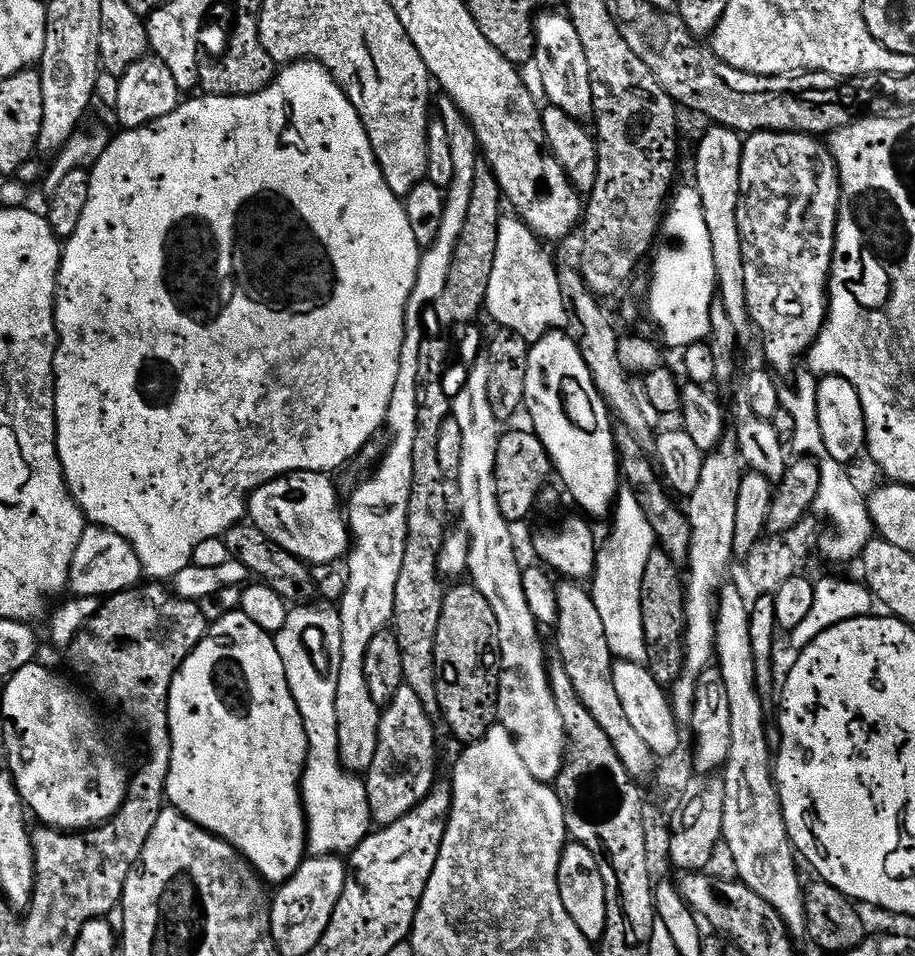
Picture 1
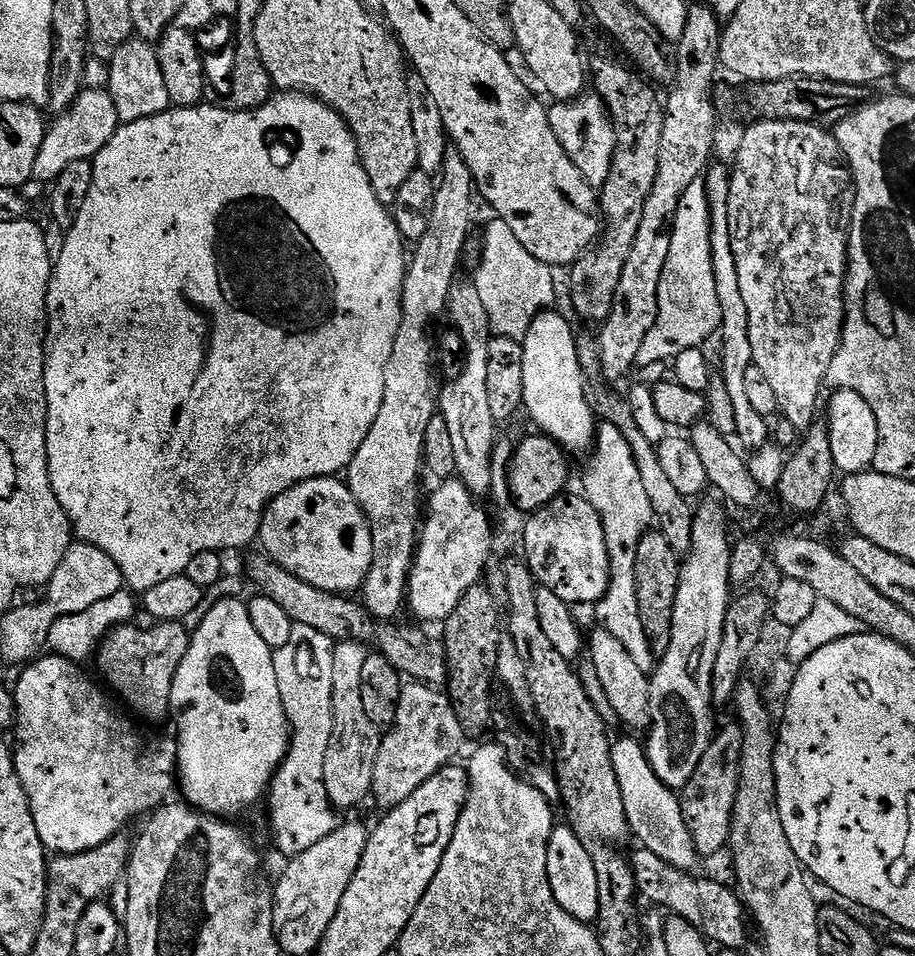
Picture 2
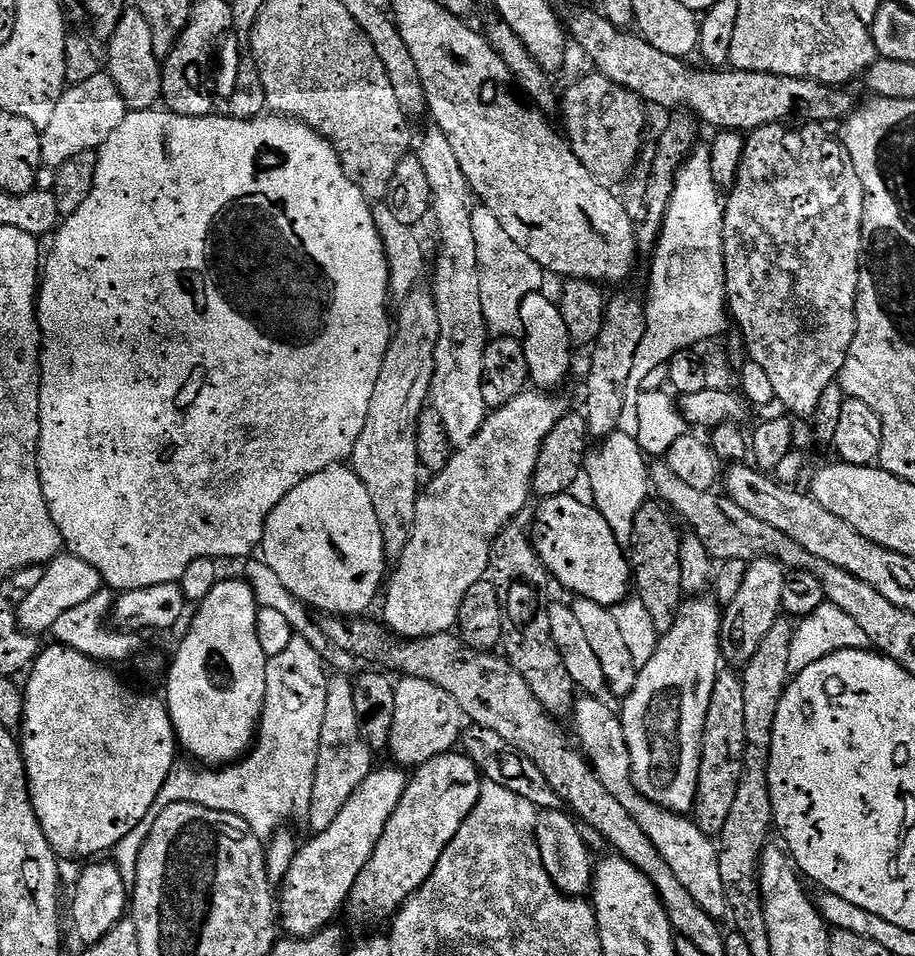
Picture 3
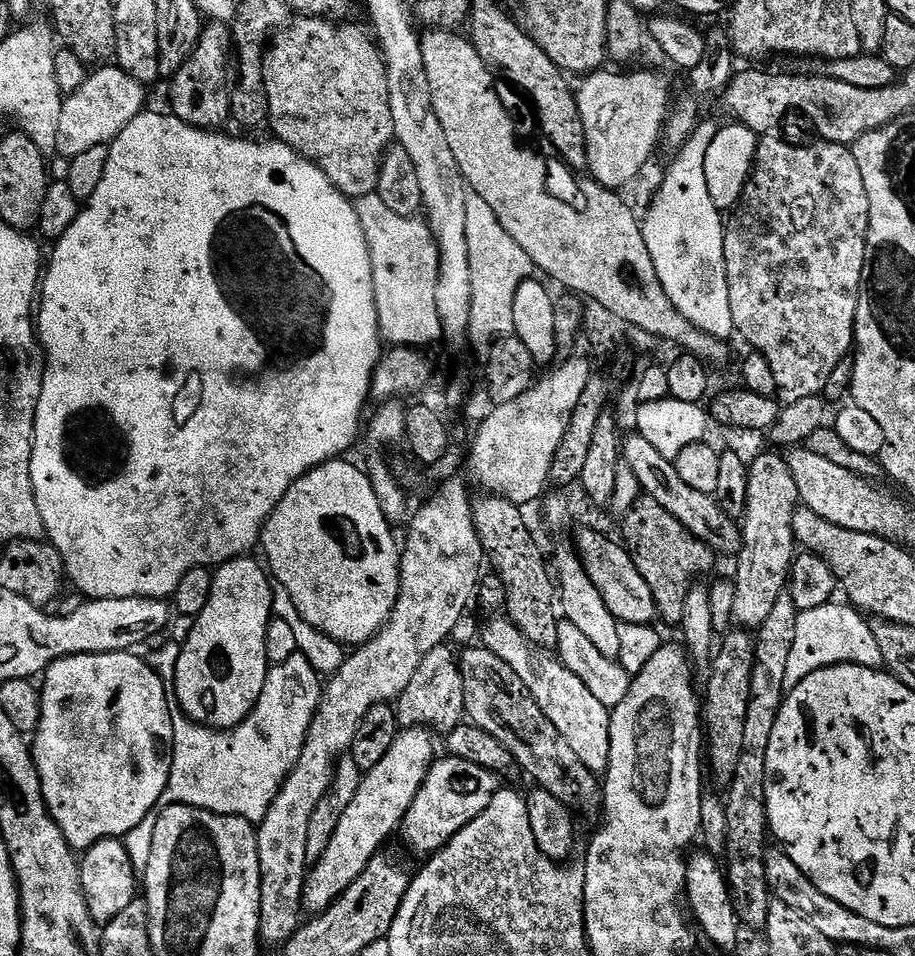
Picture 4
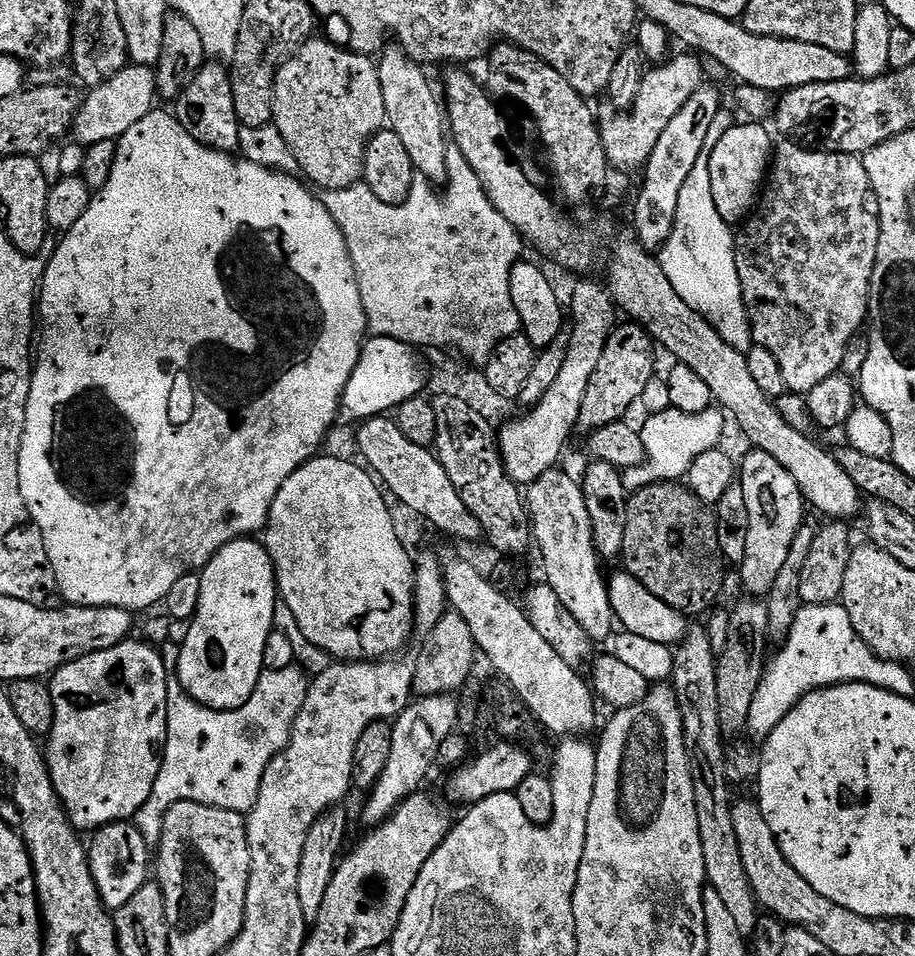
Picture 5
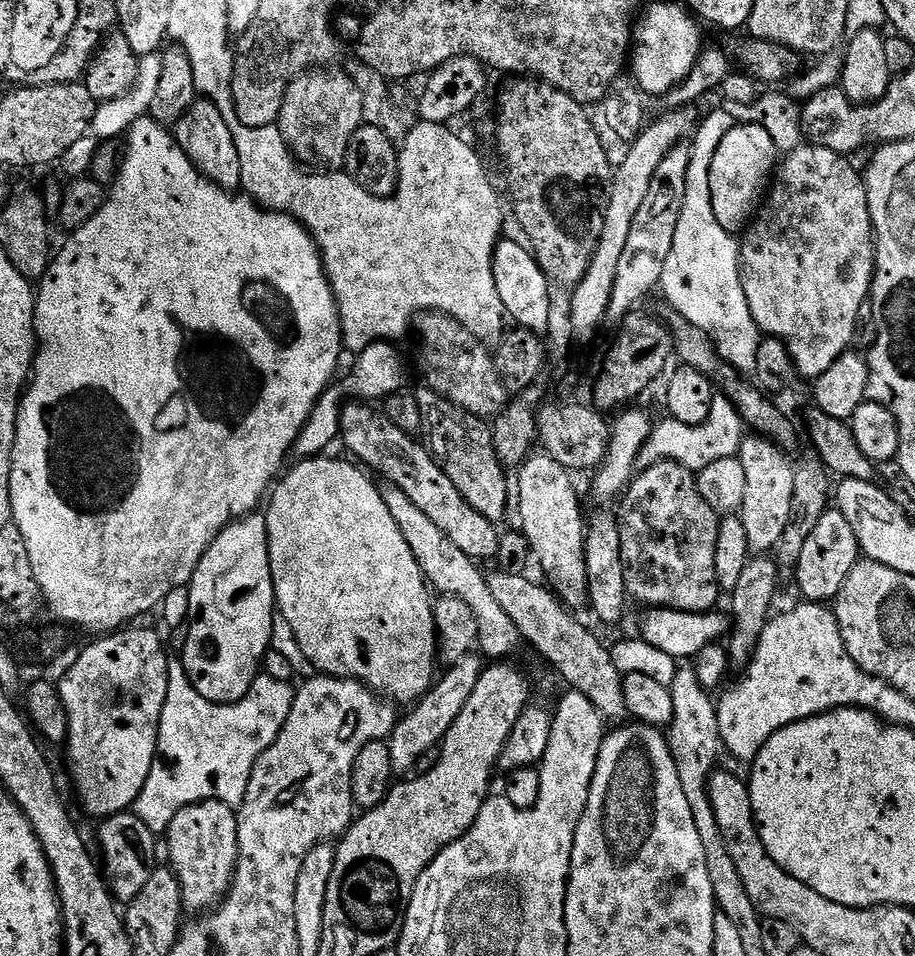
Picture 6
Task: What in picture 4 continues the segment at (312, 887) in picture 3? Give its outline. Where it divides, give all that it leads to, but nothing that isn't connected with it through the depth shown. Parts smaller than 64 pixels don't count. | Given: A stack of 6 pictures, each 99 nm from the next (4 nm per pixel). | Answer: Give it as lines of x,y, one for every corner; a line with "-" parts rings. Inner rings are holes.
427,728
401,729
384,758
361,777
358,793
343,811
329,846
305,877
302,906
307,913
325,912
361,876
390,834
399,829
436,759
432,736

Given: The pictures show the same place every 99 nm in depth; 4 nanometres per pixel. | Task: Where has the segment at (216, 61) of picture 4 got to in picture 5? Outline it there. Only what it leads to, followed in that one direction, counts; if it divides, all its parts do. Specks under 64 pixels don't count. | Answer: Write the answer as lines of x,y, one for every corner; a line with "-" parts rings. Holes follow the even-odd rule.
208,62
198,70
194,82
174,101
176,121
202,146
213,148
216,152
232,154
240,147
240,129
238,114
234,110
234,90
230,72
223,63

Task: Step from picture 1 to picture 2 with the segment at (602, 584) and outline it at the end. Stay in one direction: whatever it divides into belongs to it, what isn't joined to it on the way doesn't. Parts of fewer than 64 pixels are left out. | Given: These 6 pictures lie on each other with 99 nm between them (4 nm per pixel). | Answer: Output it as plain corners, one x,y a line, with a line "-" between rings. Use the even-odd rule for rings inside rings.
604,422
597,427
594,447
588,458
582,495
600,516
612,567
610,586
599,604
595,605
594,612
600,619
599,627
614,634
614,638
618,638
618,642
626,646
630,658
634,658
634,663
643,672
651,673
658,663
658,658
650,650
650,642
646,642
646,630
642,630
642,618
638,615
638,590
634,578
638,544
654,524
650,498
642,487
642,477
638,474
638,465
634,462
630,442
626,442
618,426

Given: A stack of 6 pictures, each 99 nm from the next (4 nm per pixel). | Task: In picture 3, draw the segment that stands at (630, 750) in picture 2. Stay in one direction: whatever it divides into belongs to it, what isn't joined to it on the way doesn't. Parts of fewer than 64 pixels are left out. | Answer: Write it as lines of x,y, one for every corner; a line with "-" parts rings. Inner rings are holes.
580,698
576,701
574,709
574,721
576,720
575,739
582,745
591,765
596,769
598,778
626,810
642,826
646,838
654,842
658,854
666,858
670,870
682,886
714,918
717,922
723,921
728,916
728,903
726,902
726,890
722,890
722,874
718,871
718,844
697,826
695,819
687,815
672,812
668,808
661,808
659,804
652,804
645,800
632,782
632,759
630,750
626,746
626,734
622,730
622,722
619,715
608,704
603,704
600,698
-
580,740
581,741
580,741
-
584,743
584,744
583,744

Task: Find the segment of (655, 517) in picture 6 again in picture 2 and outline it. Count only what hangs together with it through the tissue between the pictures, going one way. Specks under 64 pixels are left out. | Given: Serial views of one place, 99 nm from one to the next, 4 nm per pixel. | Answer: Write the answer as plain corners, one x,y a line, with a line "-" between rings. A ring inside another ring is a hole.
659,530
648,531
638,544
638,558
634,566
638,615
642,618
642,630
646,630
646,642
650,642
650,650
657,658
664,656
670,646
670,634
674,626
674,598
678,598
681,563
674,546
666,542

